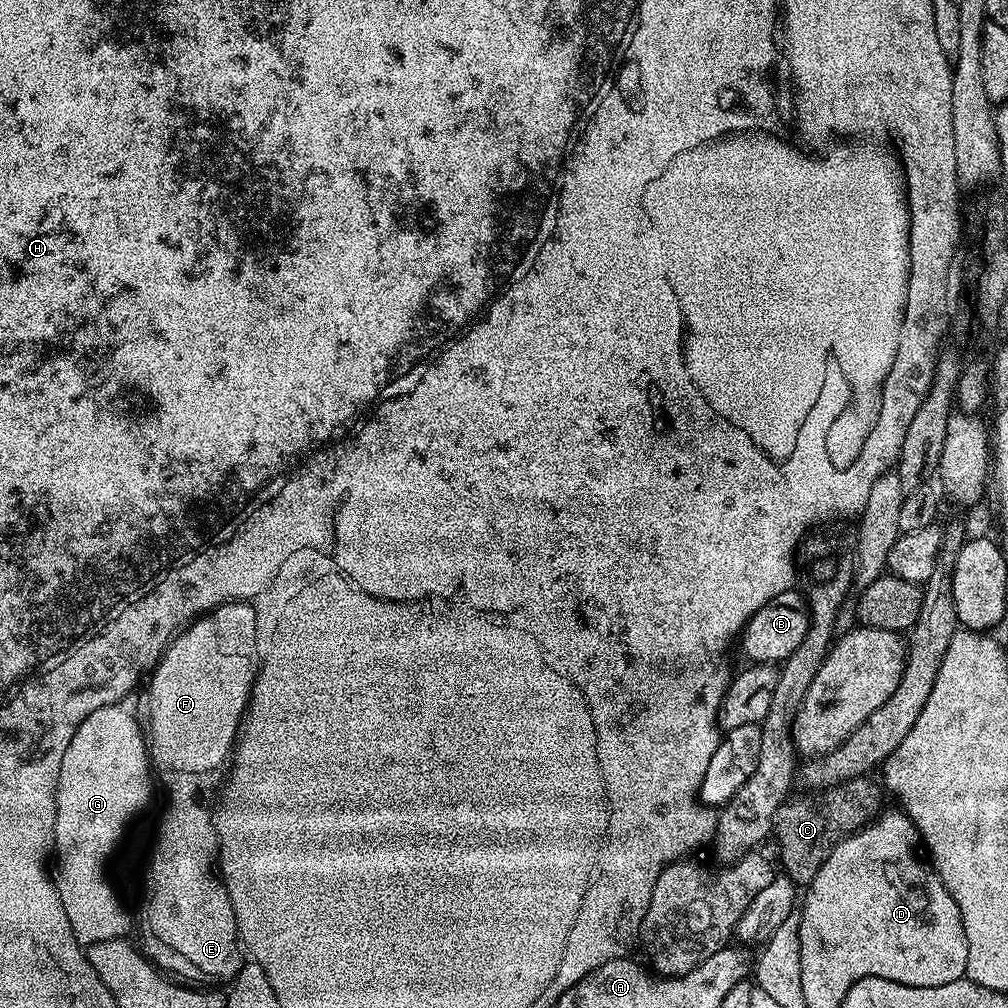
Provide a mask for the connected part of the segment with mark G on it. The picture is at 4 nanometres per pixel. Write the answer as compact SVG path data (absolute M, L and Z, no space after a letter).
M108 705L88 715L66 754L63 755L62 766L58 774L56 787L56 811L59 813L58 832L59 847L54 855L54 879L56 889L62 898L62 910L66 910L66 918L72 916L72 880L100 880L100 867L105 852L112 848L113 840L124 828L124 820L139 817L140 810L148 802L148 787L154 784L154 770L146 736L135 718L121 705Z

